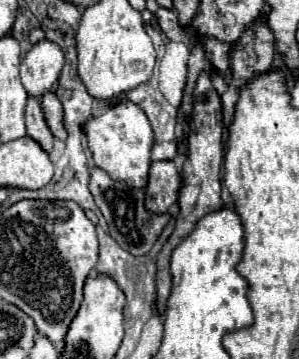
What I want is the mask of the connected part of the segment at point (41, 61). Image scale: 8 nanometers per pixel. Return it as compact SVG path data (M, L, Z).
M51 40L37 42L23 58L21 64L21 82L29 96L41 98L45 92L53 90L61 68L63 68L63 50Z

